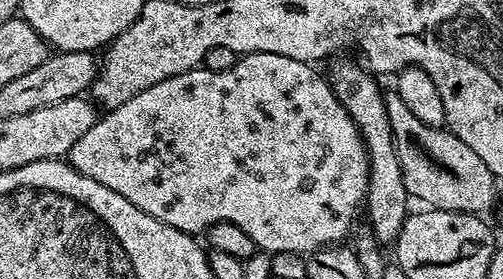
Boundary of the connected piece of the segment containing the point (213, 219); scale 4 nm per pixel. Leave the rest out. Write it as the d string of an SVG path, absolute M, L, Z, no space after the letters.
M278 53L241 55L237 58L236 63L225 71L208 71L203 65L193 67L192 70L186 73L178 73L174 77L166 77L166 81L158 81L158 85L150 85L150 89L146 89L142 93L130 97L130 101L126 101L122 105L105 110L103 114L97 118L96 124L94 124L79 141L74 141L74 149L70 149L66 156L67 162L71 163L74 169L78 169L78 173L90 177L90 181L98 181L98 185L106 185L106 189L114 189L114 193L126 197L126 201L130 201L130 205L142 209L142 213L146 213L150 217L154 217L158 221L162 221L166 225L170 225L179 231L187 231L189 233L197 233L196 231L200 231L200 233L204 233L216 223L229 223L238 229L242 229L242 233L246 233L246 237L250 237L250 241L254 241L254 245L257 249L269 253L281 251L282 253L298 253L299 255L304 255L305 253L317 251L320 247L331 247L333 245L343 244L345 240L347 240L344 238L346 238L348 234L348 238L353 234L354 228L357 226L356 214L358 214L359 211L361 214L362 208L366 203L366 196L368 193L368 154L364 148L362 137L358 133L358 129L350 117L350 113L346 113L346 109L338 101L336 94L332 92L331 82L329 82L325 76L323 79L316 70L317 68L311 63L294 61L294 57L278 57Z

